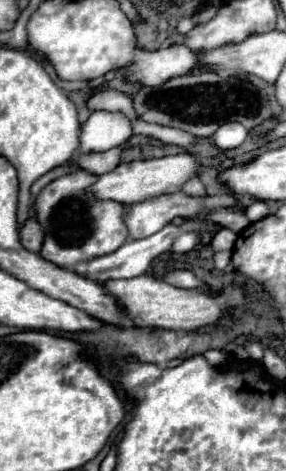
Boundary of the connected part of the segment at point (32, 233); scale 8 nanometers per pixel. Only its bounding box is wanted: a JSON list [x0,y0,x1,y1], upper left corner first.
[20,219,44,253]

